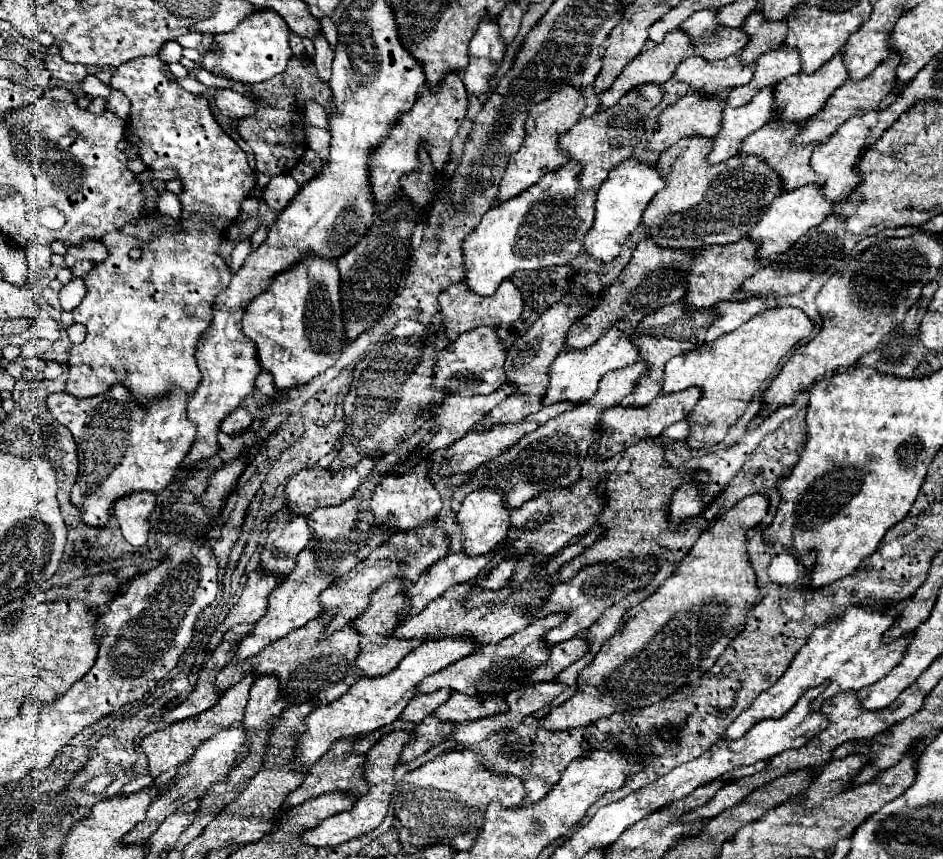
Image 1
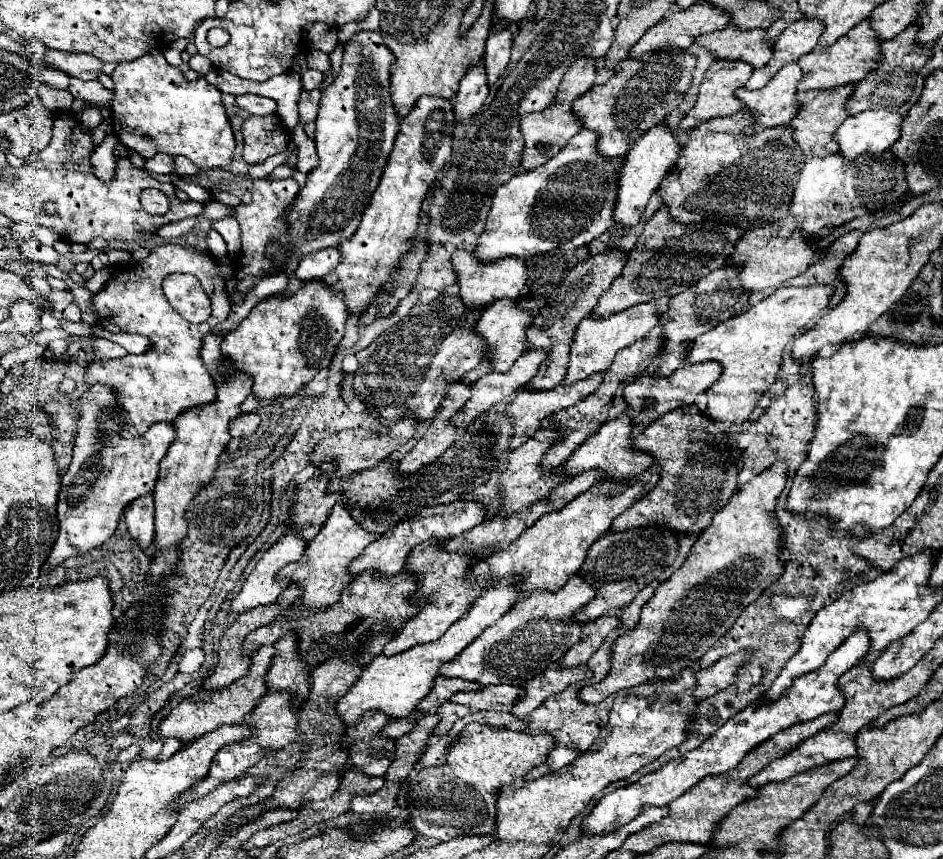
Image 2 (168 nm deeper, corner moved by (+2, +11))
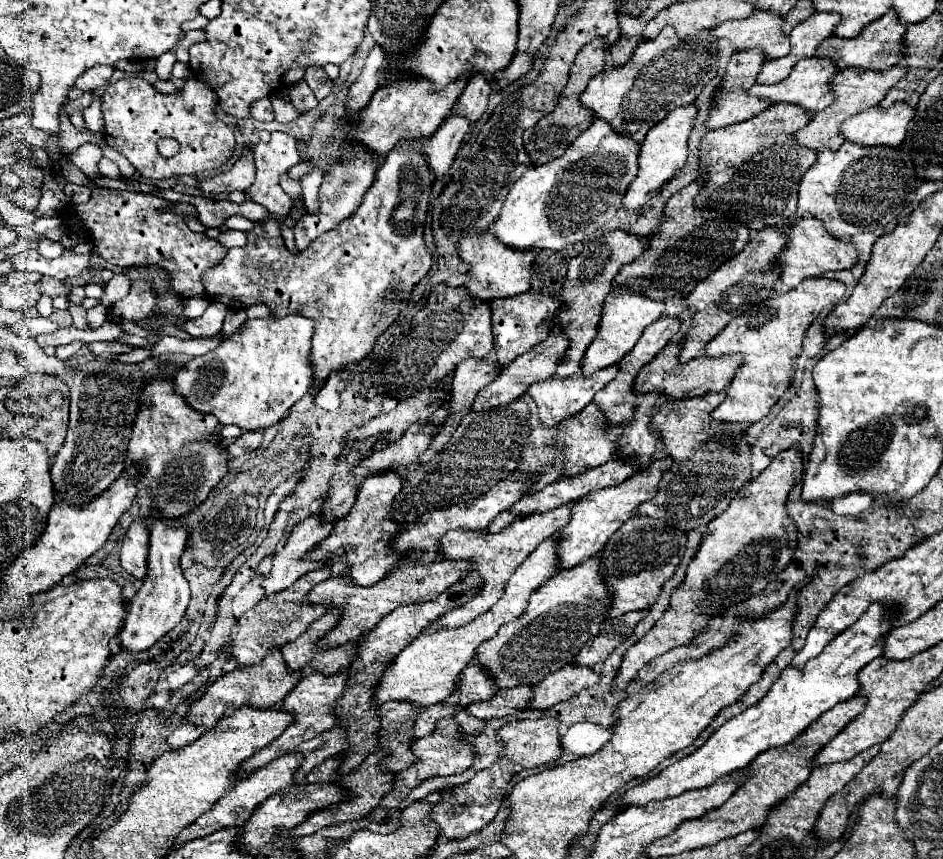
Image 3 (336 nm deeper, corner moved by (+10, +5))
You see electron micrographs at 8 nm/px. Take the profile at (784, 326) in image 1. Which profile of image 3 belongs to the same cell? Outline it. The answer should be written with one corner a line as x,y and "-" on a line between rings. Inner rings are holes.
808,279
802,287
790,289
780,297
770,297
762,301
752,313
740,315
726,329
718,333
710,343
706,343
706,357
720,355
740,355
742,365
728,385
726,399
710,413
716,421
744,421
756,423
768,415
770,407
782,397
794,377
794,357
800,353
800,343
810,327
810,323
828,305
838,303
846,293
846,287
832,279

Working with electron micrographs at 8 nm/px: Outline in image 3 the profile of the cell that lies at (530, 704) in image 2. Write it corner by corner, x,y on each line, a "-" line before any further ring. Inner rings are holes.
566,665
556,673
546,675
538,685
534,685
534,697
530,699
530,707
534,709
550,709
560,701
576,695
580,689
592,687
600,677
590,667
574,667

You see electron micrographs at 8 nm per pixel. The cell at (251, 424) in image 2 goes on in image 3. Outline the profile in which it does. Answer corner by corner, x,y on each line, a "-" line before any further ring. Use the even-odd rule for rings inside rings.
250,431
250,433
242,433
238,439
234,439
232,443
228,443
228,453
232,455
232,457
240,457
240,455
244,455
244,453
248,453
248,451
254,451
254,449
258,449
260,447
260,443
262,443
262,433
260,431

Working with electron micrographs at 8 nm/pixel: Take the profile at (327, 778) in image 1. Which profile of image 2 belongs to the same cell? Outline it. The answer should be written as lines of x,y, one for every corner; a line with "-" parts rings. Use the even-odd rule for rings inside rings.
368,711
354,727
348,727
348,735
342,739
342,747
350,753
348,765
362,767
370,777
386,775
396,751
394,739
382,735
390,719
384,711

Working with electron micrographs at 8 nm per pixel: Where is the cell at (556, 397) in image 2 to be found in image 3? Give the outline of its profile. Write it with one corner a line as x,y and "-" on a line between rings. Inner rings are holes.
610,365
610,367
606,367
606,369
600,369
600,371
594,373
592,377
582,377
582,375
580,375
580,377
574,375
574,377
566,377
566,379
550,377
550,379
546,379
546,381
532,384
528,392
533,396
536,403
538,403
540,423
542,423
544,427
554,427
554,425
558,425
562,419
566,419
566,417
582,411
582,409
592,401
594,393
600,391
600,389
604,389
604,387
610,383
610,379
614,379
616,373
618,373
618,365

